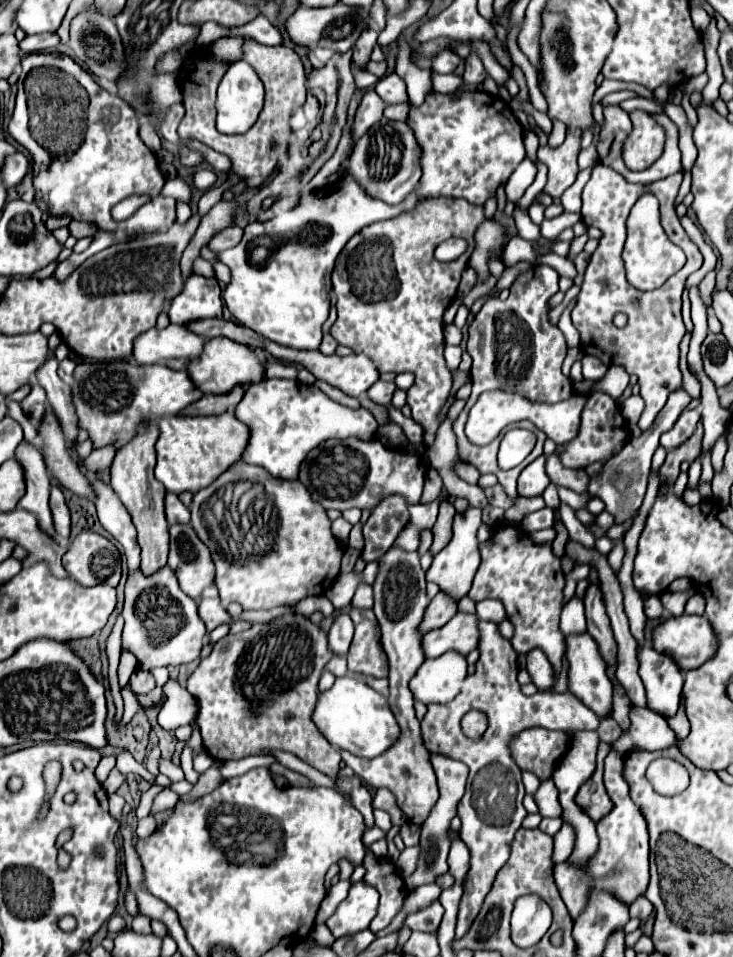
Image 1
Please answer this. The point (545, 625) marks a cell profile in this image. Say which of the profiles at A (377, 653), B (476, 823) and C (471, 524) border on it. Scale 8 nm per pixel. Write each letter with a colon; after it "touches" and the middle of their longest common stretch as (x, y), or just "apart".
A: apart
B: touches (561, 666)
C: touches (477, 568)

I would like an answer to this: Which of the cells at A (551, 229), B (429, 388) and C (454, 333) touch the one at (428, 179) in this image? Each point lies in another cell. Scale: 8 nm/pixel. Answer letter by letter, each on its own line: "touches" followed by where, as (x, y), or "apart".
A: apart
B: touches (455, 197)
C: apart

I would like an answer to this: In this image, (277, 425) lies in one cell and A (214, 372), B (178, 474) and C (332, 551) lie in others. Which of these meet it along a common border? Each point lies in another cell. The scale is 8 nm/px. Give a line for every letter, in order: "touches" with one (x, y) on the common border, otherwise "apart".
A: touches (255, 384)
B: touches (249, 432)
C: touches (269, 471)

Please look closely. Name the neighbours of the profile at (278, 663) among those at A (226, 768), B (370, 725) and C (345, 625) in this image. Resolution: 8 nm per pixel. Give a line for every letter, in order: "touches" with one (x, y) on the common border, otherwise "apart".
A: touches (247, 756)
B: touches (319, 728)
C: touches (328, 644)

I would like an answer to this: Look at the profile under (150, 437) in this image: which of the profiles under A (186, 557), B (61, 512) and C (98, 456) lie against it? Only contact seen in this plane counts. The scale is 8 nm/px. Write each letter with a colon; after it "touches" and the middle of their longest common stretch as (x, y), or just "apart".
A: touches (168, 545)
B: apart
C: touches (113, 458)

